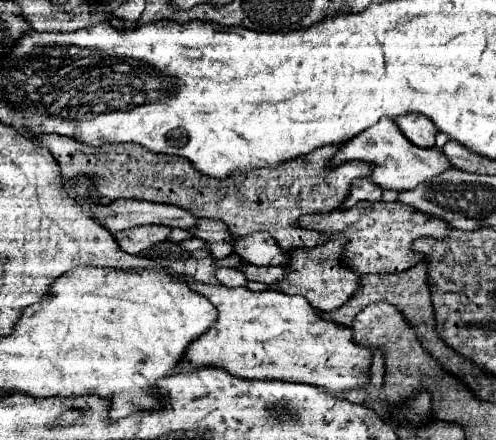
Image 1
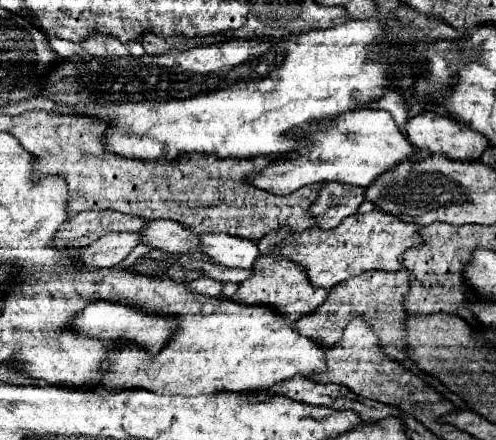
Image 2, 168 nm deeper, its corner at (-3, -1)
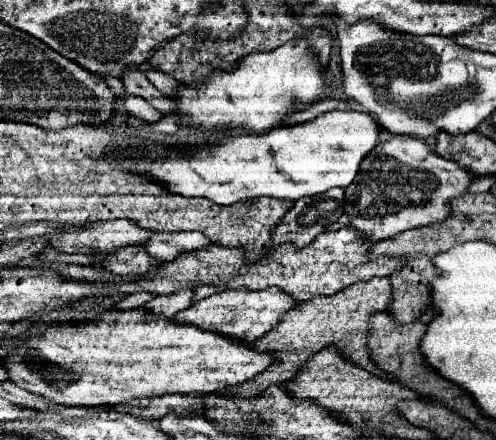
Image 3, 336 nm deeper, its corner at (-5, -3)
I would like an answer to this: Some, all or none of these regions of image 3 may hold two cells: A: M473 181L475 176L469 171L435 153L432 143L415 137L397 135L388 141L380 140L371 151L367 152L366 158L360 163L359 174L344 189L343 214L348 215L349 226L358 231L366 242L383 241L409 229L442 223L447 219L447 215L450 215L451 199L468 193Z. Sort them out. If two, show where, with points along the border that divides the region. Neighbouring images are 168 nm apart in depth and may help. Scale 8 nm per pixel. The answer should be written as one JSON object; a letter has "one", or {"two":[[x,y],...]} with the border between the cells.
{"A":"one"}

